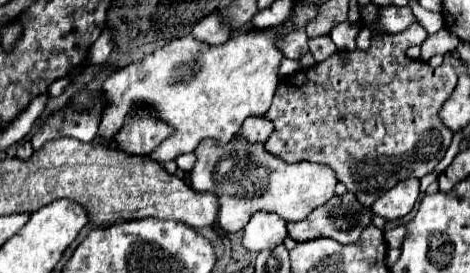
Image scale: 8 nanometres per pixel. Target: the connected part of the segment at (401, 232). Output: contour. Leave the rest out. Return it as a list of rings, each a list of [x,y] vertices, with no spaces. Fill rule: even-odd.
[[[399,226],[399,228],[393,228],[393,230],[385,232],[385,240],[387,240],[389,248],[401,248],[403,236],[405,236],[405,226]]]

